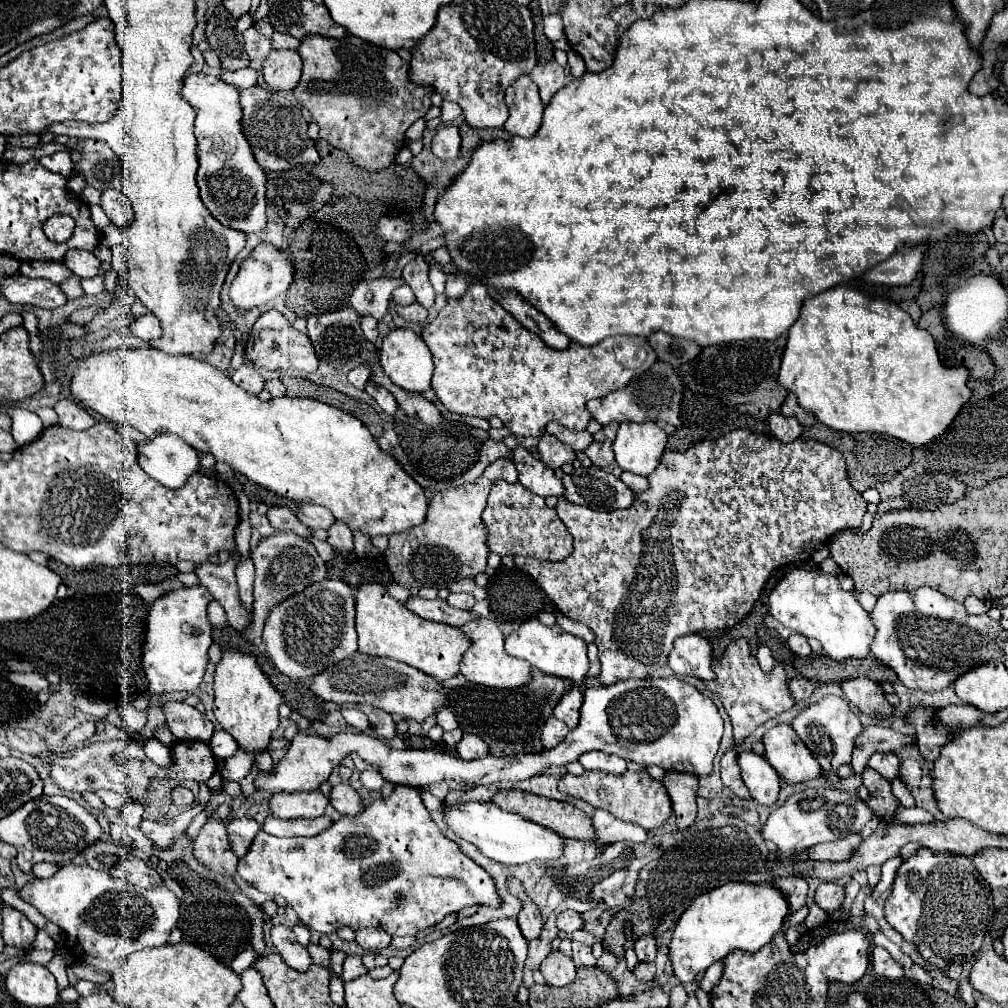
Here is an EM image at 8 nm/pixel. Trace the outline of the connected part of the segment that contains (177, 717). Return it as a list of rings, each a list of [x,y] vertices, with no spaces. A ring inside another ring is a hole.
[[[168,702],[164,708],[166,724],[170,732],[182,742],[210,742],[214,734],[214,724],[198,712],[194,706],[184,702]]]

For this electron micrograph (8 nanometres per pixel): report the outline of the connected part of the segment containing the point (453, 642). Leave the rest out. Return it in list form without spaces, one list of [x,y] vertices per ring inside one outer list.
[[[364,584],[356,592],[356,632],[358,650],[362,654],[406,662],[436,680],[454,678],[460,670],[464,652],[470,648],[470,638],[466,638],[460,628],[428,622],[412,614],[402,602],[388,596],[386,588],[380,584]]]

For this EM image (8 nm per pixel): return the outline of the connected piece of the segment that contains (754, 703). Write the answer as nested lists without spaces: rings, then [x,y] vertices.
[[[744,638],[728,644],[722,658],[712,662],[712,672],[716,674],[716,678],[704,682],[704,686],[724,704],[726,714],[732,720],[734,738],[738,744],[744,742],[744,738],[748,738],[758,726],[762,726],[764,722],[776,718],[778,714],[794,706],[794,700],[790,698],[790,692],[788,692],[790,676],[784,664],[774,662],[774,668],[770,672],[764,672]]]

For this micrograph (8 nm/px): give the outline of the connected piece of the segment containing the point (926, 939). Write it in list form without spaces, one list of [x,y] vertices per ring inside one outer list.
[[[920,848],[914,856],[910,856],[908,860],[904,860],[904,864],[900,866],[892,892],[886,900],[884,906],[884,916],[888,920],[888,924],[904,938],[910,940],[910,944],[916,946],[918,954],[922,956],[922,960],[938,970],[948,970],[952,964],[964,964],[968,960],[970,954],[976,954],[982,946],[982,940],[976,940],[976,944],[972,944],[968,938],[968,932],[984,932],[980,928],[988,928],[982,922],[982,916],[994,916],[994,904],[992,904],[992,892],[990,886],[982,880],[982,876],[978,874],[978,870],[972,864],[972,858],[966,856],[954,856],[950,852],[946,854],[936,854],[930,852],[930,848]]]

